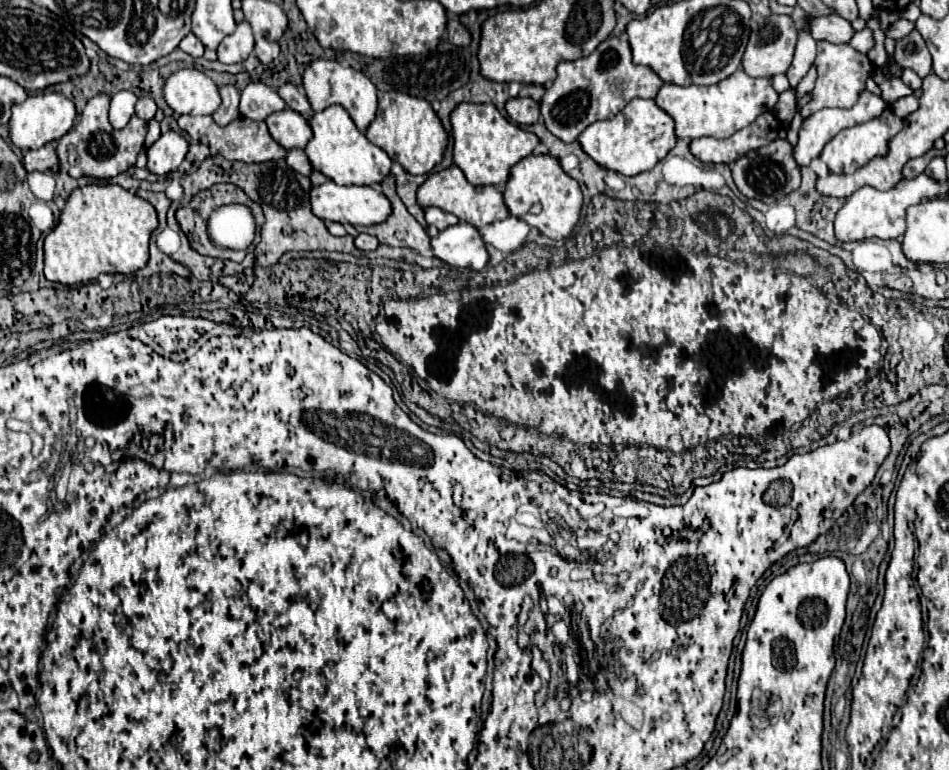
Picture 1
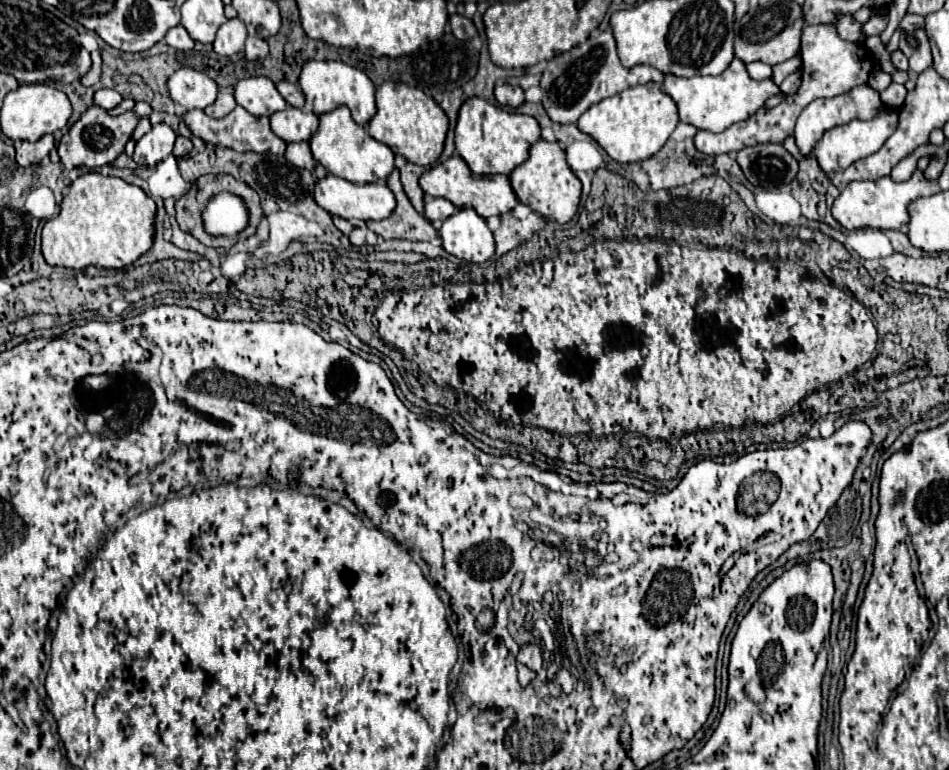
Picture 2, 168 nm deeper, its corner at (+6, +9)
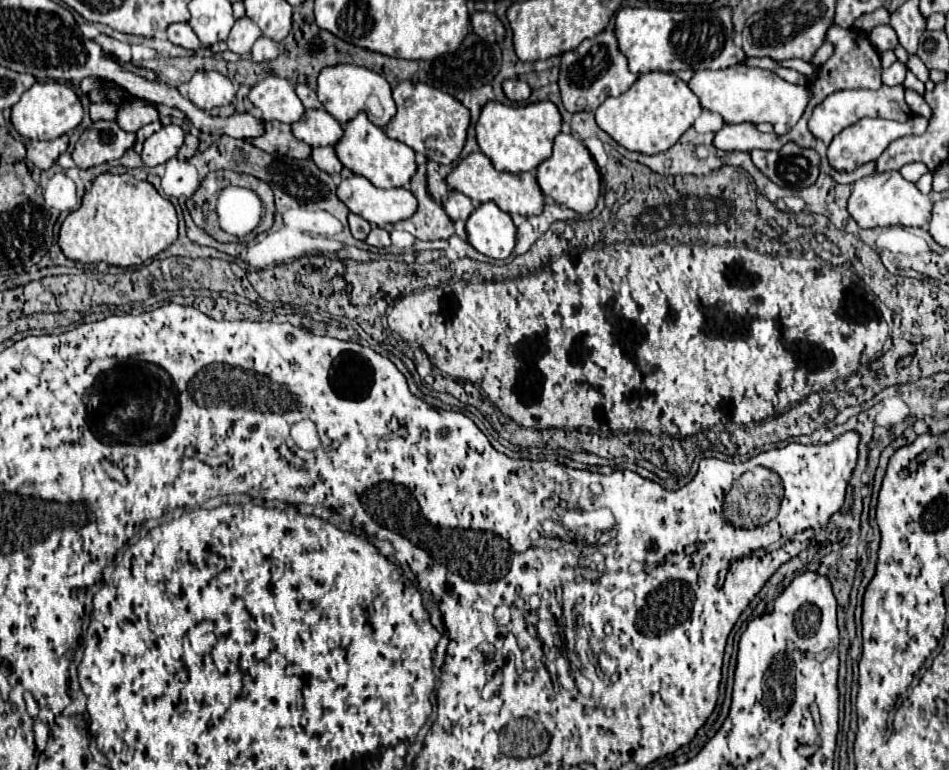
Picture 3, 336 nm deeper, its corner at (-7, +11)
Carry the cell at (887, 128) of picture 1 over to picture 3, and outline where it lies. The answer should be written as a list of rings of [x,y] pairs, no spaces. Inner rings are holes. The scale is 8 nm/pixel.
[[[865,117],[865,119],[857,121],[855,125],[843,129],[843,131],[831,141],[831,145],[829,145],[829,149],[827,149],[829,165],[831,165],[835,171],[847,171],[847,173],[851,173],[855,167],[879,159],[879,155],[889,147],[891,141],[901,139],[901,137],[907,137],[907,135],[923,135],[925,129],[927,129],[927,123],[929,123],[929,121],[927,121],[925,117],[911,117],[911,119],[905,121],[905,123]]]

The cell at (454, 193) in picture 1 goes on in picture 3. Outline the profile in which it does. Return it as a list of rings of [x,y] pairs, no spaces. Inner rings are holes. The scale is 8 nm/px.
[[[475,151],[471,155],[467,155],[447,177],[447,185],[463,195],[467,195],[475,205],[479,203],[487,203],[493,201],[497,203],[499,209],[507,211],[507,213],[517,213],[517,215],[539,215],[545,207],[545,197],[541,187],[537,185],[537,177],[531,171],[525,173],[505,173],[505,171],[497,171],[491,163],[491,159],[481,153]]]

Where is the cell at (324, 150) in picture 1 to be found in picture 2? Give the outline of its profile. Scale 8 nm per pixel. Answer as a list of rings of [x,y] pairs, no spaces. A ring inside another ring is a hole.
[[[344,105],[320,115],[318,131],[310,137],[310,149],[314,159],[324,165],[328,173],[358,185],[384,181],[394,169],[394,153],[390,151],[390,147],[370,137],[362,125],[356,125]]]

